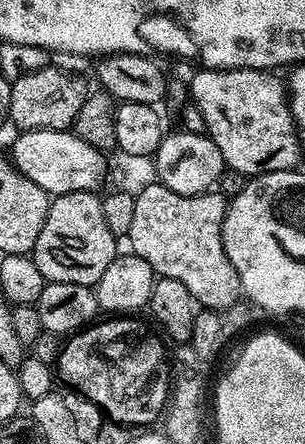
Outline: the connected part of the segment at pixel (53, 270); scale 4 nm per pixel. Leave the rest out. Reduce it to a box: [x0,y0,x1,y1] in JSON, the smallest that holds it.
[32,191,120,288]

